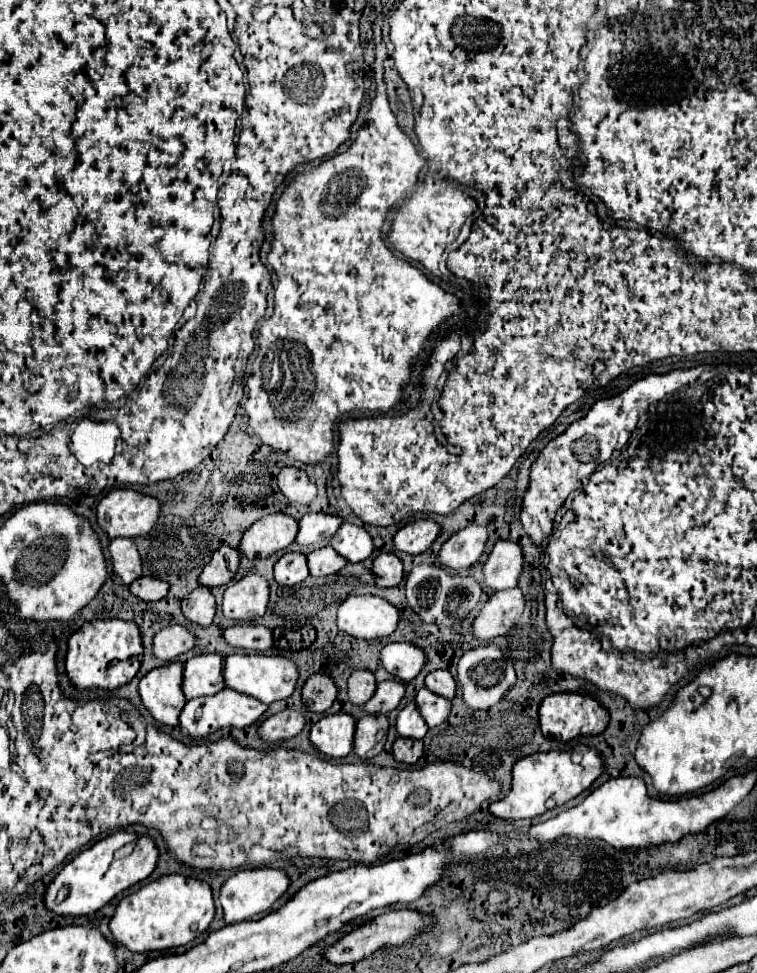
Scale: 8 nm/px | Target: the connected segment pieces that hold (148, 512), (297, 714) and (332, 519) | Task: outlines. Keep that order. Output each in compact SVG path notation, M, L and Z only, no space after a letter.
M112 489L98 505L98 523L110 539L148 535L158 515L158 499L134 489Z
M286 709L286 711L280 711L272 717L268 717L258 733L262 735L262 739L270 745L276 745L284 739L290 739L294 735L298 735L306 725L306 717L302 711L296 711L296 709Z
M308 513L300 519L300 531L298 531L296 543L320 545L322 541L328 541L338 531L340 525L342 525L342 519L338 515Z

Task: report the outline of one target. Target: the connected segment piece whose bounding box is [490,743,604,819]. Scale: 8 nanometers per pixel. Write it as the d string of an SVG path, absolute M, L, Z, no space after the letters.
M578 743L568 751L546 751L522 757L514 765L514 779L510 793L490 803L490 813L502 819L534 819L556 805L564 805L582 791L586 791L604 771L604 759L598 755L594 747Z

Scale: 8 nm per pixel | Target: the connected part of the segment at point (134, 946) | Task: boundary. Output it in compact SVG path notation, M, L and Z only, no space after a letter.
M164 875L144 885L140 891L126 895L118 903L116 913L110 919L110 931L114 941L132 953L164 951L194 941L210 927L214 913L216 907L208 883L186 875Z

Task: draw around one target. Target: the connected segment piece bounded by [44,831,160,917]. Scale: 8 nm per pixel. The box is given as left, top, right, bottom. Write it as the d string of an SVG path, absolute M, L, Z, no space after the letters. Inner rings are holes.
M118 831L114 835L108 835L108 837L100 839L92 847L84 849L48 885L46 895L44 895L46 907L50 911L58 913L58 915L72 915L72 917L76 917L76 915L90 915L90 913L96 913L100 907L104 907L110 899L114 899L124 889L144 881L156 869L158 855L160 855L160 851L158 851L158 847L156 847L152 837L138 837L138 845L136 845L136 849L128 857L122 857L122 859L114 857L116 849L120 849L122 845L134 841L136 837L138 835L134 835L134 833ZM62 885L70 885L70 895L66 899L58 899L58 891L60 891Z

